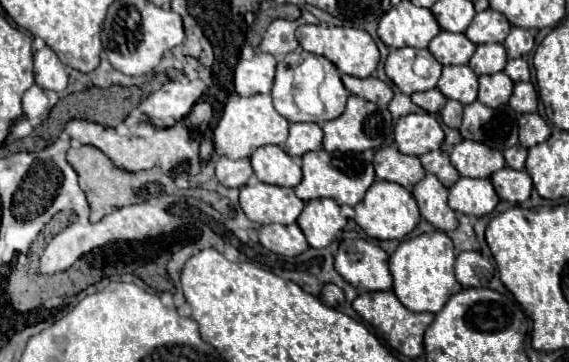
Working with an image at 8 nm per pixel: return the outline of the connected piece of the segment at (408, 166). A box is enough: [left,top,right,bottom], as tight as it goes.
[373,146,425,188]

